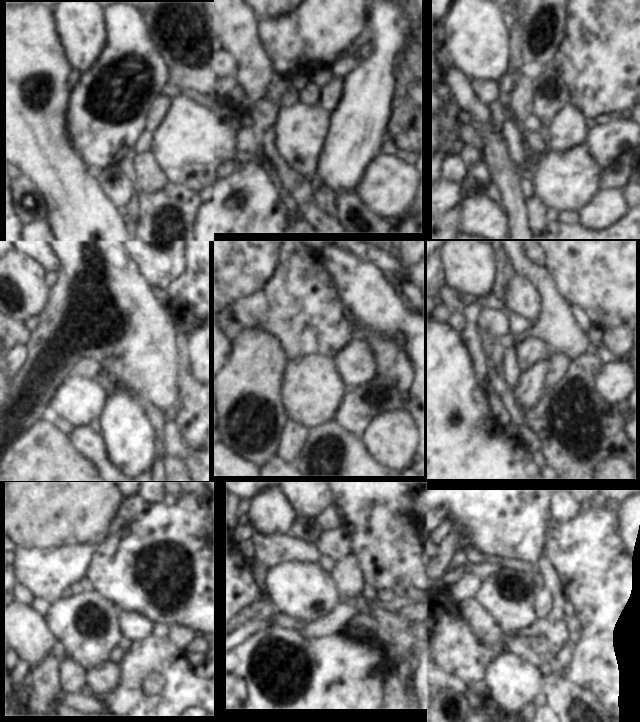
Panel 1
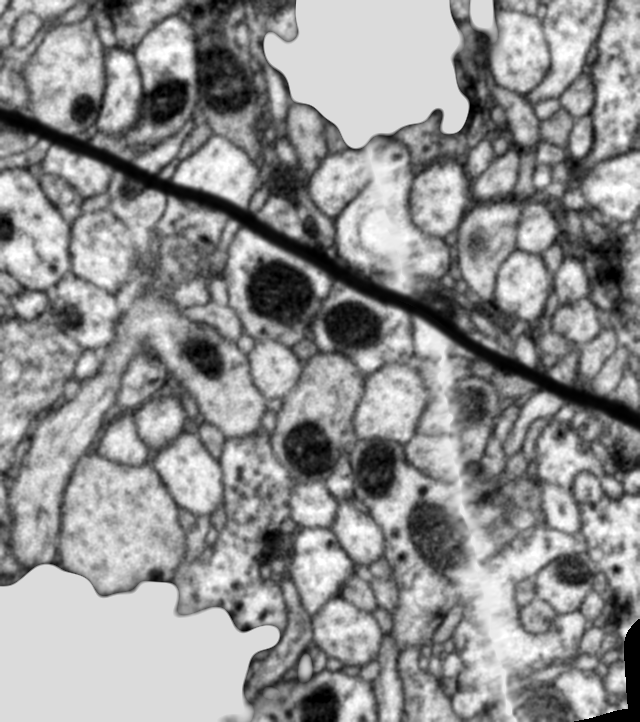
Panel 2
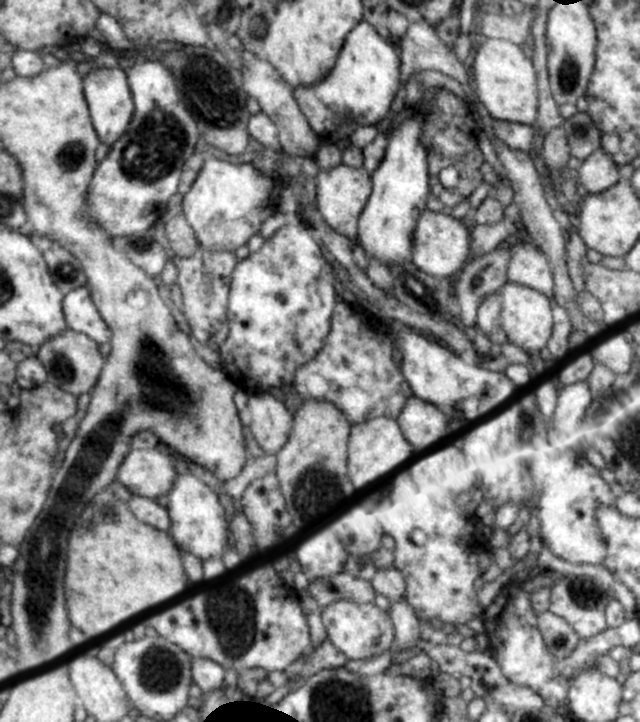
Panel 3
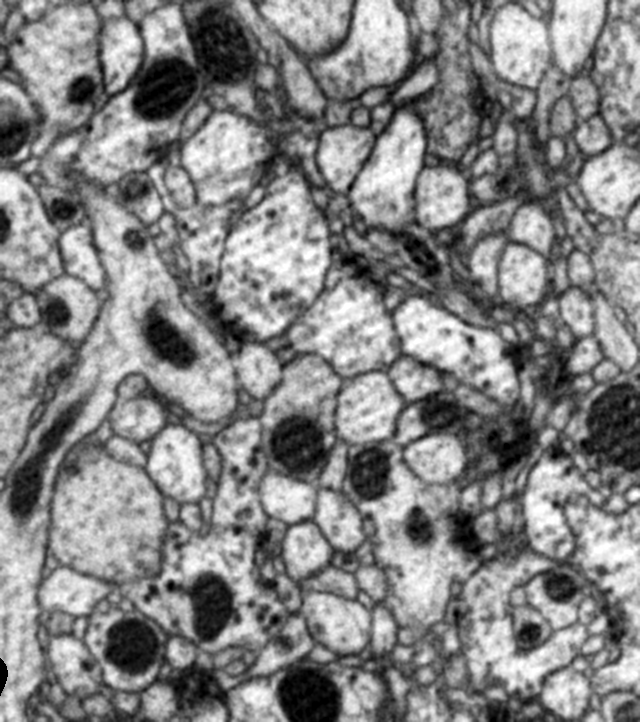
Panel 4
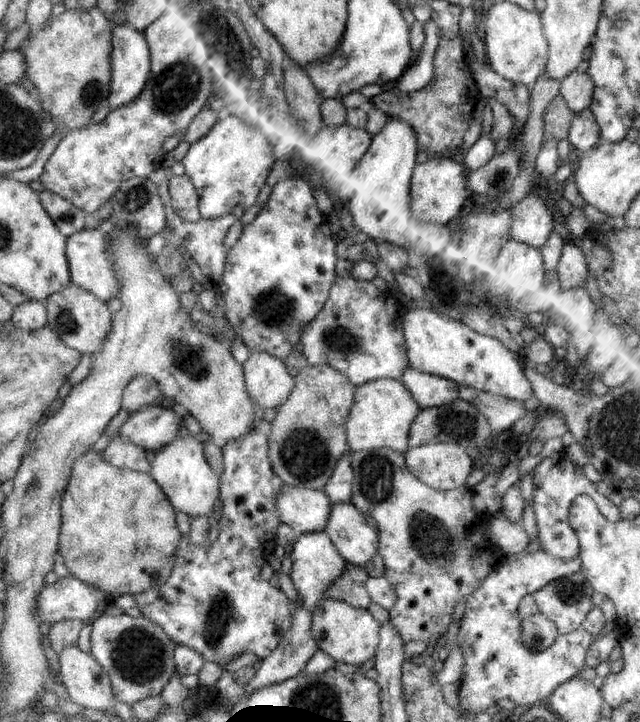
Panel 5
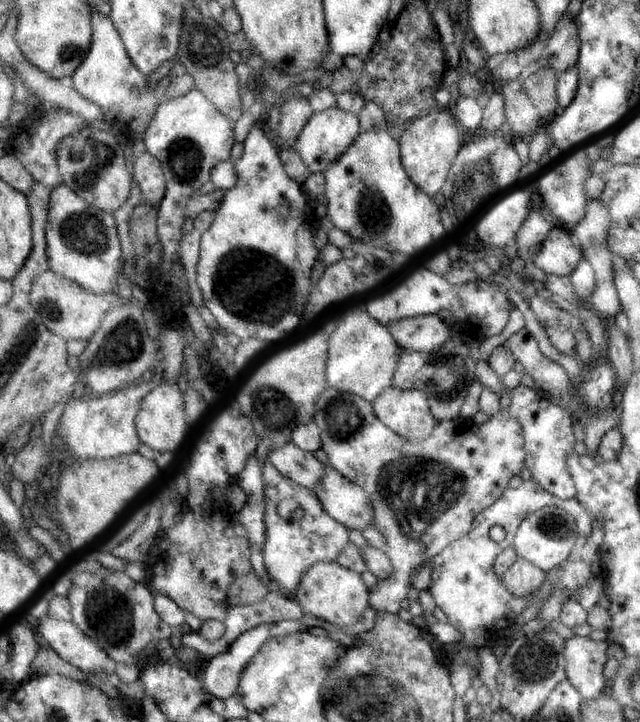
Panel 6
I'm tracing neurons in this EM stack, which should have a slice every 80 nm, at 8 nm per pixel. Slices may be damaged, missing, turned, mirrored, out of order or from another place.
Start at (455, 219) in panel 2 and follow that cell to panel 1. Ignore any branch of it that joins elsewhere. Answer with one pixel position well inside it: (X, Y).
(389, 187)

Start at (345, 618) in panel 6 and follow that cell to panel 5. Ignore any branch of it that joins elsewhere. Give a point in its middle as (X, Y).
(352, 636)

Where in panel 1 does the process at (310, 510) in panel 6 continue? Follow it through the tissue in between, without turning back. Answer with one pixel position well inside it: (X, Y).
(272, 512)

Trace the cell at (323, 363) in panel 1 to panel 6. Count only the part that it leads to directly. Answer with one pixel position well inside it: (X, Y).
(364, 355)

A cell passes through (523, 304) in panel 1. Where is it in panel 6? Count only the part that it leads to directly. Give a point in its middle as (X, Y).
(558, 256)

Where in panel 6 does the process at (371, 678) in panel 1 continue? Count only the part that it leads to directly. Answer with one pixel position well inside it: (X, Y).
(284, 685)

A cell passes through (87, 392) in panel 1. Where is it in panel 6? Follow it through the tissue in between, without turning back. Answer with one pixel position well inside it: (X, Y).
(164, 425)

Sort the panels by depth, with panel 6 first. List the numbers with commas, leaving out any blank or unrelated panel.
6, 2, 5, 4, 3, 1

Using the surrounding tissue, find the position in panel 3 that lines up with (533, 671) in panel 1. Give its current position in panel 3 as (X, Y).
(609, 677)

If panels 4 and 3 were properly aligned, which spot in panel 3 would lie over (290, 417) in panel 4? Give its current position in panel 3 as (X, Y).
(309, 475)

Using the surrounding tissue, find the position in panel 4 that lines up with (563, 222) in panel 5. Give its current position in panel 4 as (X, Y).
(569, 227)

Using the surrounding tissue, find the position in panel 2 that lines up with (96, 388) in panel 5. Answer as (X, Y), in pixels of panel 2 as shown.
(97, 377)

